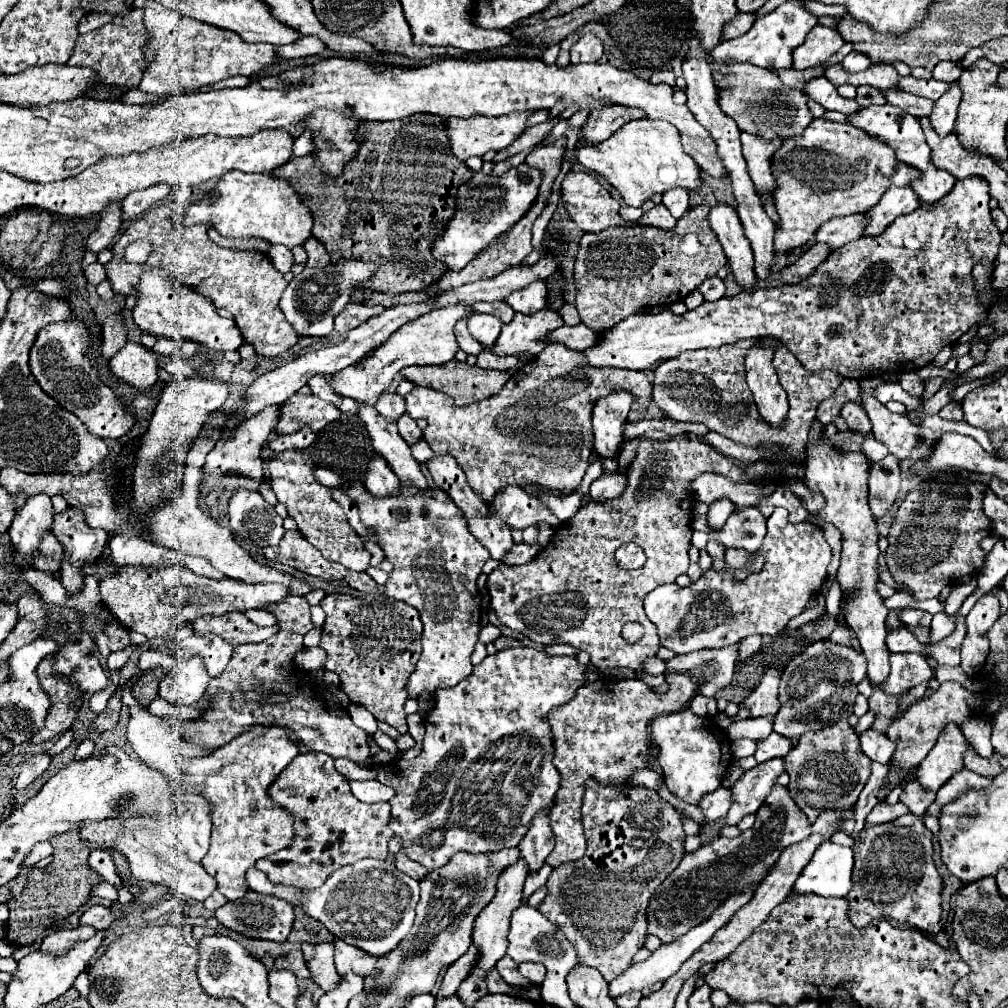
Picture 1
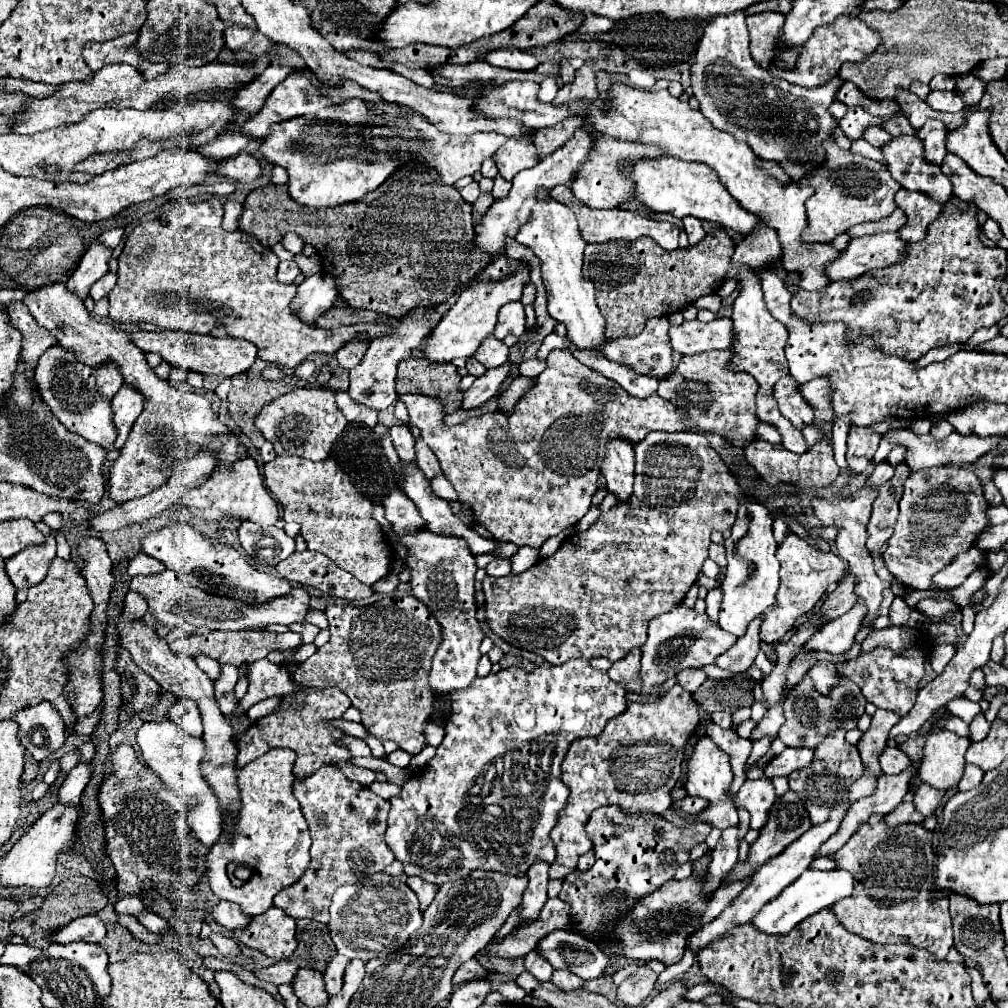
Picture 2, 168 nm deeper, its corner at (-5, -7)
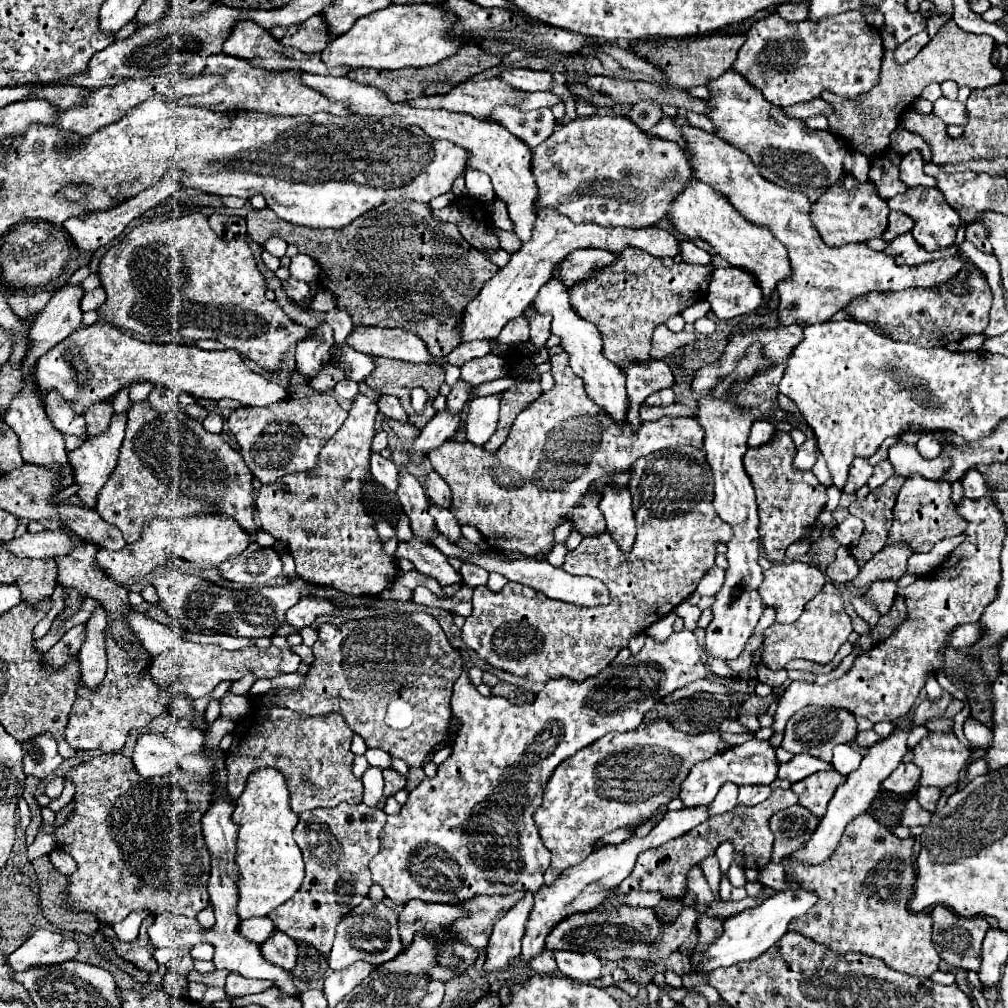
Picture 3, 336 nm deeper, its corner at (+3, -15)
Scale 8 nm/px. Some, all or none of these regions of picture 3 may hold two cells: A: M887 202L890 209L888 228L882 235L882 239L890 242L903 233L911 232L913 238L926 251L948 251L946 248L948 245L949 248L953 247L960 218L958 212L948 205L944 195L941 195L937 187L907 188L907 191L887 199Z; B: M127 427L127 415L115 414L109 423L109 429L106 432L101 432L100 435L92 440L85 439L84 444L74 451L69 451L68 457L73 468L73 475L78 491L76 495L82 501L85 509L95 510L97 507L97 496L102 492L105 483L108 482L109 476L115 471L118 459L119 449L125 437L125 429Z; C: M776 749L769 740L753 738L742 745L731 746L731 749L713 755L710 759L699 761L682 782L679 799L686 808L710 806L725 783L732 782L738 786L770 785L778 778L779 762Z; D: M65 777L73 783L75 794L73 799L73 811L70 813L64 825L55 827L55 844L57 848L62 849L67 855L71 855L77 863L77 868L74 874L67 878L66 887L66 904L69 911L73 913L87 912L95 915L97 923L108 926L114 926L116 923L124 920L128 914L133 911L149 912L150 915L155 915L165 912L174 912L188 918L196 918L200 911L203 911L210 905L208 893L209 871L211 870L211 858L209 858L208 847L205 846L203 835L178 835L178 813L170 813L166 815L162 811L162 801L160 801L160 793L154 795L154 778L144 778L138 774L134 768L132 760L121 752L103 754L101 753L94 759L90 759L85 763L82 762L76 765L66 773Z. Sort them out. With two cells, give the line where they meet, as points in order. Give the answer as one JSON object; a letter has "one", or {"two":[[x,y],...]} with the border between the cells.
{"A":{"two":[[890,210],[902,210],[906,213],[913,221],[911,231]]},"B":"one","C":"one","D":"one"}

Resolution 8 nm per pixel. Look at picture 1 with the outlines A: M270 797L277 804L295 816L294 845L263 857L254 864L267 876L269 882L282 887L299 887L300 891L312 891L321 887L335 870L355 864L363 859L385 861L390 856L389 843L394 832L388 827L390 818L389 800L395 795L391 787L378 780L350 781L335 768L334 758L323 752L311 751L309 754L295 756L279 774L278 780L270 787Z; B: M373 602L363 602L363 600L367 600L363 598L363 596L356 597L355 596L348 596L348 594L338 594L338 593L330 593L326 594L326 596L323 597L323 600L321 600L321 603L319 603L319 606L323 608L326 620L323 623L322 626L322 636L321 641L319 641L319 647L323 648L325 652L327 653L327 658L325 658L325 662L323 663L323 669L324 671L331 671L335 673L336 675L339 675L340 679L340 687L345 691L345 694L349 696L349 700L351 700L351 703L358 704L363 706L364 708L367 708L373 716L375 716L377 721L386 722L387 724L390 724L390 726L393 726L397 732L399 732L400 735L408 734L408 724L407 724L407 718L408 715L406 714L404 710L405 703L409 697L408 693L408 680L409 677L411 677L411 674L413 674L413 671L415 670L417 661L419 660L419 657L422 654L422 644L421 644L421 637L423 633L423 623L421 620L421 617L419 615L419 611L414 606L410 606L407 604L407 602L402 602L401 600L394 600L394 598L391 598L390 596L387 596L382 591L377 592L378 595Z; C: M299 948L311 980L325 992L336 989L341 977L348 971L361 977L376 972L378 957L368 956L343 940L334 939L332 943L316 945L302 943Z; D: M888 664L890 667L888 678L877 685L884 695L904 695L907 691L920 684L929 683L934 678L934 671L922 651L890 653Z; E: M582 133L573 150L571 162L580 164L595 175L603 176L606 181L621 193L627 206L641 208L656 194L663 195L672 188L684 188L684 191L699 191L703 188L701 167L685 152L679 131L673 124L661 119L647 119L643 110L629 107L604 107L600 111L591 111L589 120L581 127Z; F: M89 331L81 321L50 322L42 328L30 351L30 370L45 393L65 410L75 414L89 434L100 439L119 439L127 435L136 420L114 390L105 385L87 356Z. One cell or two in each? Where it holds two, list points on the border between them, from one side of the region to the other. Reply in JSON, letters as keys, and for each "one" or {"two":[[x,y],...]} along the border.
{"A":{"two":[[350,781],[350,791],[361,801],[387,801]]},"B":"one","C":{"two":[[333,942],[334,968],[341,976]]},"D":"one","E":{"two":[[644,118],[624,123],[600,143],[580,146],[576,154],[578,162]]},"F":"one"}

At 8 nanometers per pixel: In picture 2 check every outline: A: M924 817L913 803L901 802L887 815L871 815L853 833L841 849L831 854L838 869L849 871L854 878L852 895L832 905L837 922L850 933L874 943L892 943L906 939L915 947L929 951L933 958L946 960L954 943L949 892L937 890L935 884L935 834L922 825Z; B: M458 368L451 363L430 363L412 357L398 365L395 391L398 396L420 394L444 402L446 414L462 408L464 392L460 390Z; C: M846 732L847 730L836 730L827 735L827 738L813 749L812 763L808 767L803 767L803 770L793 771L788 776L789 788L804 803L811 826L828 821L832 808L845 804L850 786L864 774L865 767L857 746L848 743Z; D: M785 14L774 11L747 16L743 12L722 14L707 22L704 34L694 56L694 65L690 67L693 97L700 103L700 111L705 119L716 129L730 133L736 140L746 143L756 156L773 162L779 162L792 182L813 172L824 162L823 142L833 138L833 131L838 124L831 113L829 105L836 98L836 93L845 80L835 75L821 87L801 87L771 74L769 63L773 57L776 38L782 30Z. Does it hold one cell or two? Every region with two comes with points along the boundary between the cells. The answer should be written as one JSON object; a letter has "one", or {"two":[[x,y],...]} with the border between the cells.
{"A":{"two":[[884,816],[884,821],[890,826],[907,822],[921,823]]},"B":"one","C":"one","D":{"two":[[747,16],[745,22],[750,54],[761,66],[768,69]]}}

